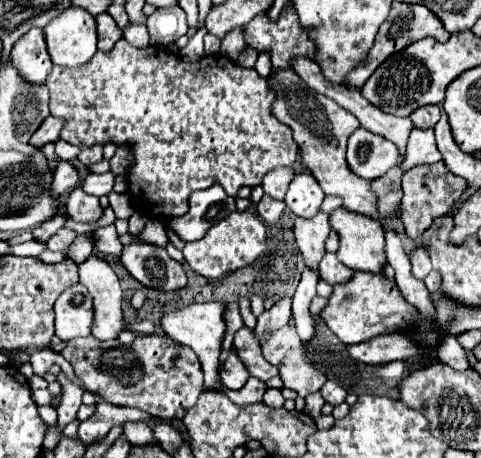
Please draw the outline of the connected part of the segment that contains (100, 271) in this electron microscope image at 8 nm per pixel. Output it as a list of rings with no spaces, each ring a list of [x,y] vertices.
[[[92,255],[80,265],[80,283],[88,287],[94,301],[92,335],[100,341],[110,341],[124,329],[122,289],[112,267],[100,257]]]

